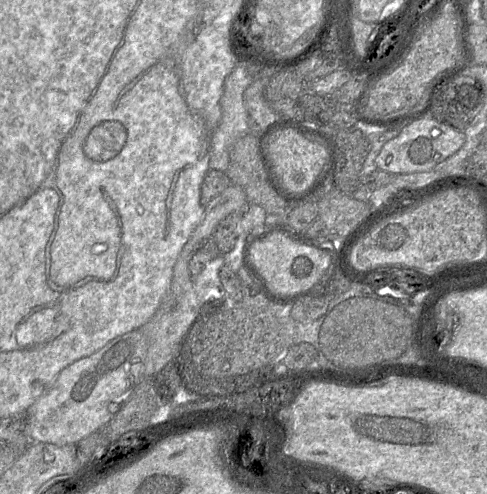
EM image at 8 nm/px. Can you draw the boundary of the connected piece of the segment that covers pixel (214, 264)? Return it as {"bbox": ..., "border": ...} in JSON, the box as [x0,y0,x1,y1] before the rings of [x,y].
{"bbox":[193,255,226,302],"border":[[[219,255],[208,262],[200,274],[193,278],[196,294],[201,302],[211,302],[213,300],[226,297],[226,291],[220,281],[220,269],[224,265],[224,255]]]}

